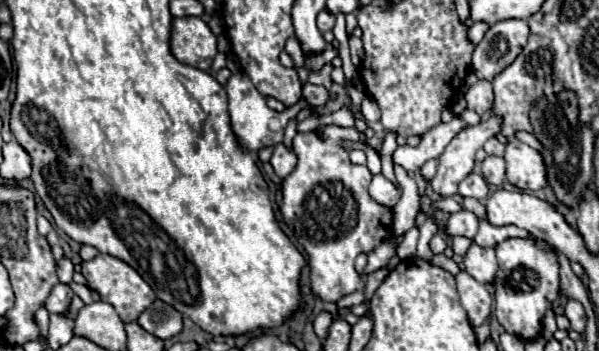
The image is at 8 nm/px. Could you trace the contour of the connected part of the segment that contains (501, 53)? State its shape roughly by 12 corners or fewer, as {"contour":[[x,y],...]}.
{"contour":[[524,19],[494,23],[472,55],[492,81],[524,49]]}

